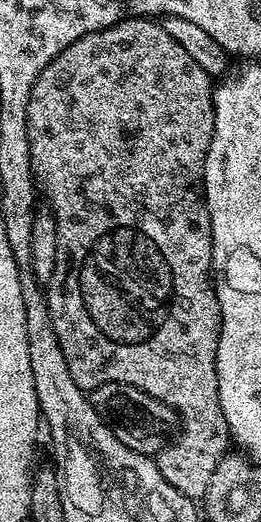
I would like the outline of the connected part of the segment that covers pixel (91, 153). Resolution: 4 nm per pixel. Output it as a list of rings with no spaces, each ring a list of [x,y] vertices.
[[[126,18],[118,24],[83,34],[71,42],[71,46],[61,51],[39,74],[31,90],[31,102],[27,102],[27,134],[33,178],[44,199],[45,196],[49,199],[47,208],[55,218],[59,234],[55,270],[53,277],[47,281],[47,295],[51,326],[55,326],[55,338],[59,338],[59,346],[63,346],[67,370],[71,370],[71,378],[75,378],[80,388],[92,390],[104,384],[130,384],[174,408],[180,420],[181,433],[157,453],[155,463],[166,482],[194,502],[200,501],[207,494],[219,462],[231,448],[227,418],[219,406],[217,343],[221,333],[221,307],[217,301],[215,280],[211,275],[213,235],[203,191],[205,159],[215,126],[214,87],[211,77],[167,34],[167,30],[156,19]]]

